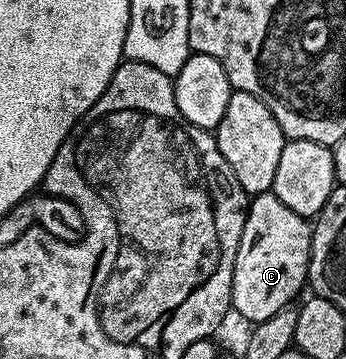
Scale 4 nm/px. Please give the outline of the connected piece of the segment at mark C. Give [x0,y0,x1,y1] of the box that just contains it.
[231,193,311,323]

